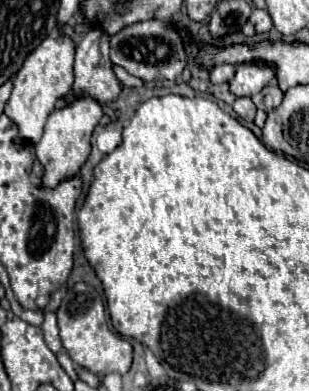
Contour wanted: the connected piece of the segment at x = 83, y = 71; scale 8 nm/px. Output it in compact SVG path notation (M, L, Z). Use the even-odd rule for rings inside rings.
M93 27L77 45L71 95L89 95L105 105L115 101L121 89L123 85L119 83L109 59L109 35L101 27Z

